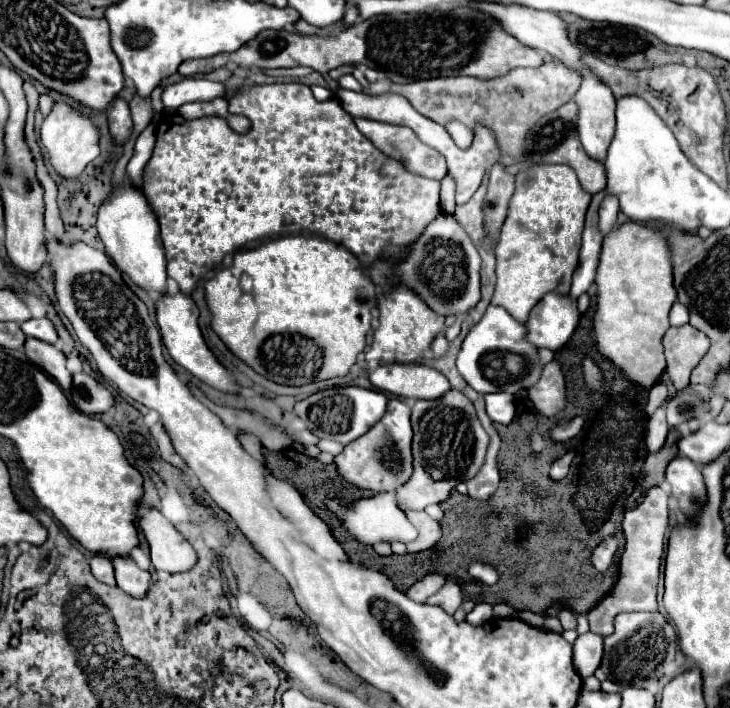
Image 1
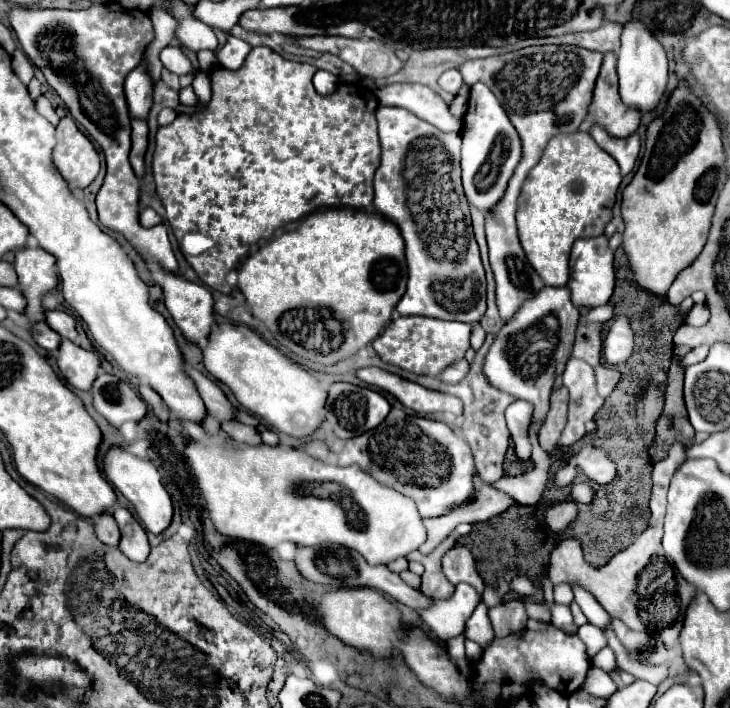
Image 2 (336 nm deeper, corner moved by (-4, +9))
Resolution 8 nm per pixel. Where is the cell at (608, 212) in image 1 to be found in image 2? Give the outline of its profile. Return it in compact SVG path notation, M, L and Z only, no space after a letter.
M594 125L590 129L590 133L592 133L594 141L618 161L618 165L622 169L622 175L626 175L626 173L630 173L634 169L638 153L640 153L640 137L638 137L638 133L632 133L628 139L618 139L618 137L612 137L600 125Z

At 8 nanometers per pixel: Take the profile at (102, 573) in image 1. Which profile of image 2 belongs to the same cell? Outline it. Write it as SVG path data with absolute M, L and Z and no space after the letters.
M100 513L96 519L94 519L94 529L96 529L96 535L102 543L106 545L118 545L118 539L120 539L120 531L118 531L118 525L116 525L116 519L112 513Z

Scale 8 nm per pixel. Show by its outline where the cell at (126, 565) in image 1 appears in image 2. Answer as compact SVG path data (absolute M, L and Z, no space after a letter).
M116 509L114 517L118 521L120 527L120 549L124 551L124 555L132 561L146 561L148 553L150 553L150 545L148 545L148 537L146 531L142 529L142 525L132 517L132 513L128 509Z

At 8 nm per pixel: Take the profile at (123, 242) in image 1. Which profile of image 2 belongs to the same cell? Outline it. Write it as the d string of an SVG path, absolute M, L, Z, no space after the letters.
M164 273L162 289L166 307L186 341L204 347L214 327L214 299L210 291L174 273Z

